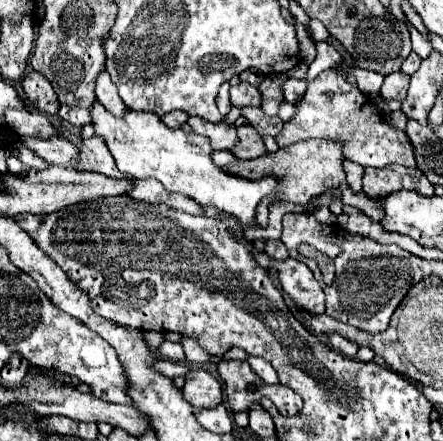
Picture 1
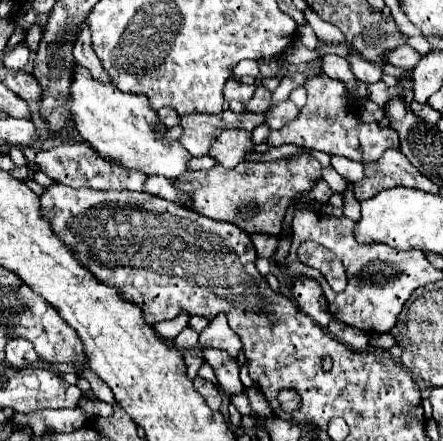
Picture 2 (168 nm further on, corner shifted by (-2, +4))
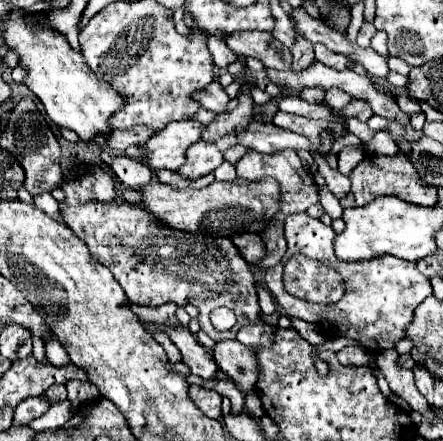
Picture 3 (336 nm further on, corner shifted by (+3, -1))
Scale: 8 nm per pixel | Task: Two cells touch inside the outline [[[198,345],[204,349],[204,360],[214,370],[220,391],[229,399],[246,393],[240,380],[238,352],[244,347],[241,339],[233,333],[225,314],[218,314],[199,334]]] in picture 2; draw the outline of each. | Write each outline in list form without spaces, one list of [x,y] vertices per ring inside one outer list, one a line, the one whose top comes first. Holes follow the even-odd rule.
[[[218,314],[213,320],[210,320],[209,325],[199,334],[198,345],[201,346],[202,349],[220,349],[234,357],[238,357],[238,352],[244,347],[241,339],[230,329],[225,314]]]
[[[208,348],[204,349],[204,360],[213,368],[220,391],[229,396],[229,399],[238,394],[246,393],[243,382],[239,377],[238,357],[220,349]]]

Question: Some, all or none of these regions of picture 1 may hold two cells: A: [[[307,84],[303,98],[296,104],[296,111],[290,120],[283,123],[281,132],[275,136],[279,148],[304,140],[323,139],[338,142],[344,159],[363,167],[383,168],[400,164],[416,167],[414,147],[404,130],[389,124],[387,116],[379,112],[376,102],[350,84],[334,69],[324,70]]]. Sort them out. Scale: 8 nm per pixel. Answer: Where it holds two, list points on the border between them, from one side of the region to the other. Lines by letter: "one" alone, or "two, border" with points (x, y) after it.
A: one

